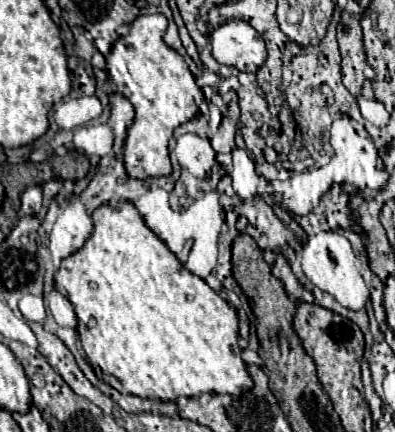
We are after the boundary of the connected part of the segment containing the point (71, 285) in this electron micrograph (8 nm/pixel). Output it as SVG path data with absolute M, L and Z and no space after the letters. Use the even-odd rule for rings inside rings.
M114 202L114 204L102 204L100 208L96 208L92 212L92 220L94 220L94 232L90 234L90 238L86 240L86 244L76 250L74 254L70 254L68 258L62 260L58 272L54 274L54 282L56 282L56 290L64 296L68 296L68 300L72 302L76 316L78 316L78 334L80 334L80 342L82 348L88 356L90 366L94 368L96 376L104 382L108 382L112 388L116 388L120 394L134 394L140 398L156 398L156 400L176 400L180 396L200 396L204 392L210 394L240 394L244 390L252 388L252 380L248 376L246 364L242 364L240 358L240 346L238 346L238 316L236 310L232 306L228 306L226 300L222 300L218 296L218 292L214 292L202 278L194 276L192 272L188 272L178 258L168 250L168 246L144 224L140 212L134 208L134 204L130 202Z

